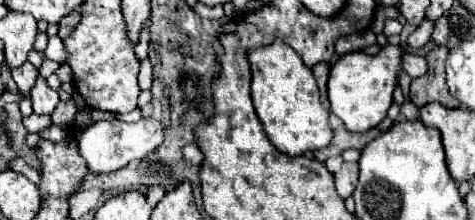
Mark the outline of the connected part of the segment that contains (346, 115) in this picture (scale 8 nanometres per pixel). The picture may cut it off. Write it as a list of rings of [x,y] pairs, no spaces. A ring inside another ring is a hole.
[[[424,19],[416,27],[416,31],[408,35],[406,43],[400,43],[400,45],[388,43],[376,55],[368,55],[364,51],[346,53],[332,65],[328,75],[330,111],[342,119],[348,131],[368,131],[386,117],[386,111],[392,105],[392,93],[398,85],[398,73],[402,71],[404,53],[424,47],[430,41],[432,27],[434,23]]]

